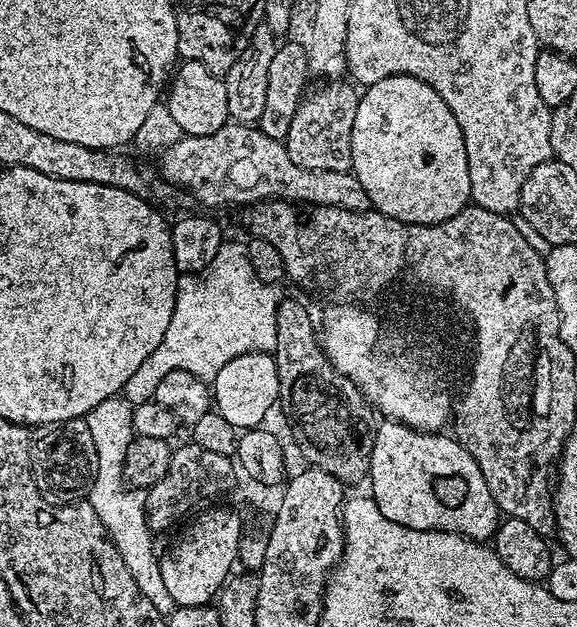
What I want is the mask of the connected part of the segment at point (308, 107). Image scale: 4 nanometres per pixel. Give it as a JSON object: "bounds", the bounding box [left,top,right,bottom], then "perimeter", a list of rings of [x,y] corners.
{"bounds":[285,80,361,172],"perimeter":[[[331,80],[320,86],[323,86],[320,90],[312,89],[304,97],[303,103],[297,108],[297,116],[293,116],[293,124],[289,128],[285,139],[289,160],[293,160],[293,164],[297,164],[306,170],[324,170],[325,172],[350,171],[353,120],[357,120],[357,108],[361,97],[360,91],[347,80]]]}

